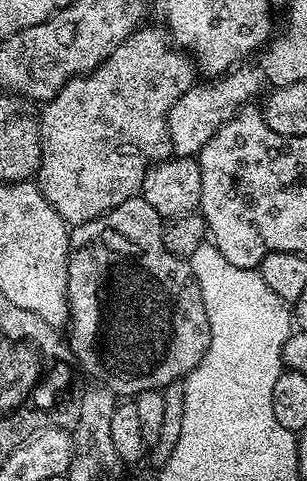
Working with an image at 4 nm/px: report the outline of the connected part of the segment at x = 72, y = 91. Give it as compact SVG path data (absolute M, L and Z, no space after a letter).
M138 28L137 32L132 33L126 41L119 43L119 47L115 47L115 51L111 51L111 55L107 55L107 59L102 65L95 67L90 73L82 73L80 77L72 77L50 101L44 102L43 108L40 110L41 166L37 169L35 183L41 188L41 194L47 199L47 203L51 203L51 207L55 207L55 211L59 211L65 224L70 227L76 227L96 217L102 217L104 213L110 213L115 207L127 203L127 199L138 196L141 192L145 172L149 170L151 162L154 159L164 159L170 156L169 112L175 99L179 99L194 85L195 62L188 52L182 51L174 45L164 32L161 32L162 34L156 33L153 29L145 28Z

